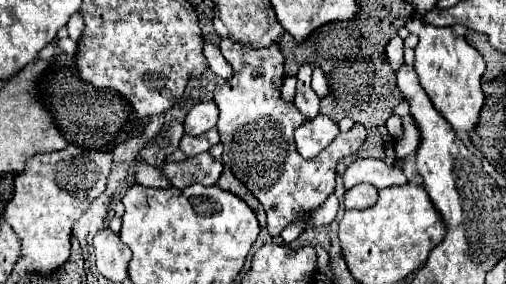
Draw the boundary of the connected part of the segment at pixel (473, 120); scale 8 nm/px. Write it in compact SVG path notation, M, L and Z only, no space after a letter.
M408 18L404 24L410 32L420 36L414 60L414 70L420 76L420 84L430 96L436 110L446 118L446 122L456 132L474 132L480 120L484 92L480 88L480 78L484 72L484 60L476 48L472 48L464 36L452 34L450 28L436 28L422 20Z

